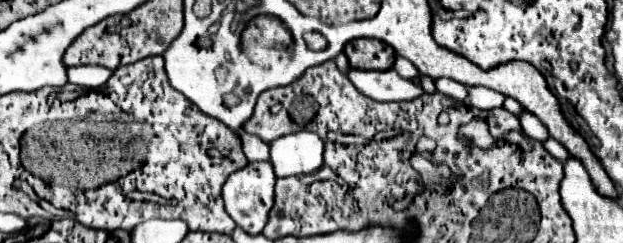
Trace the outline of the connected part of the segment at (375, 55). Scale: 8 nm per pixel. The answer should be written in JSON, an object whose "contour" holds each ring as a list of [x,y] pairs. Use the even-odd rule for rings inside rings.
{"contour":[[[356,39],[344,49],[350,67],[386,71],[394,63],[394,49],[378,39]]]}

